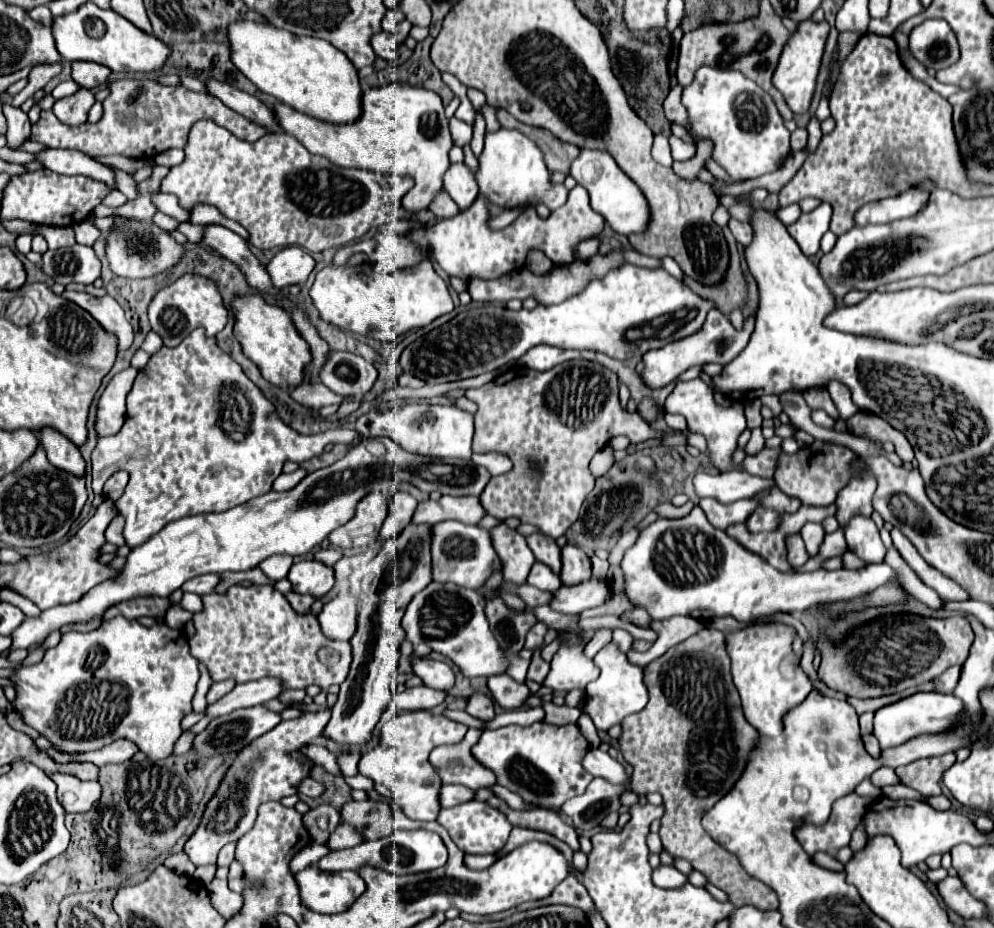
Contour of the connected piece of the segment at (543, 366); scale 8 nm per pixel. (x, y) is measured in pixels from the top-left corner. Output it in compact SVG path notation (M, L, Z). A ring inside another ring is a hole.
M534 346L518 362L522 366L532 368L532 370L548 370L548 368L554 368L554 366L562 364L564 360L566 360L566 356L564 356L564 350L560 350L560 348L554 348L554 346Z

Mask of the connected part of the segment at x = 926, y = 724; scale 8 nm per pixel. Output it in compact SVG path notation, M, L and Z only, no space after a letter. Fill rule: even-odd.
M918 692L904 700L898 700L890 706L884 706L876 710L874 716L874 736L880 742L880 748L894 748L898 744L904 744L912 736L918 736L922 732L940 732L944 728L950 728L958 714L962 712L962 702L952 694L940 694L940 692Z

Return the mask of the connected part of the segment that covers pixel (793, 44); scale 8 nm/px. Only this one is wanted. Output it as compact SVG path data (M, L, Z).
M812 20L800 22L798 32L792 34L792 38L786 42L786 46L782 50L782 56L780 56L778 68L774 72L772 84L782 92L786 104L790 106L790 110L794 114L804 114L810 108L810 102L812 102L812 96L814 96L814 90L816 90L816 78L818 78L818 72L820 72L828 32L830 32L830 26L828 26L826 20L818 22L818 24L812 22Z

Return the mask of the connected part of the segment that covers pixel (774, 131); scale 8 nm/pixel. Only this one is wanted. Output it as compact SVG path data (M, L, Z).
M700 68L694 82L684 88L682 104L690 116L692 138L712 138L714 162L718 162L736 180L750 180L774 172L792 152L790 132L772 98L736 70Z

